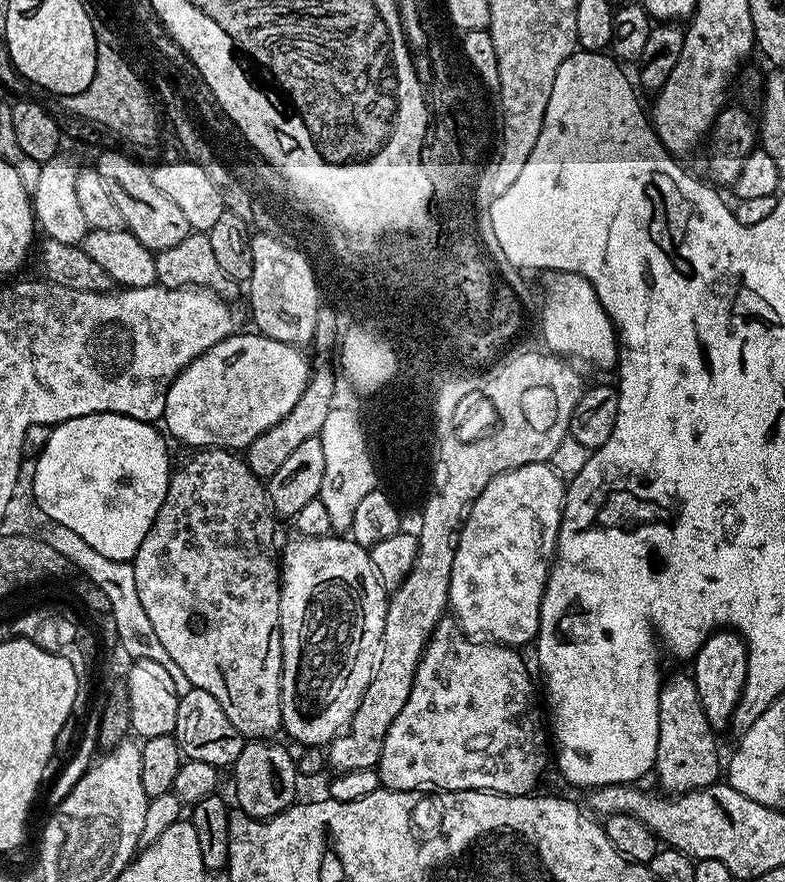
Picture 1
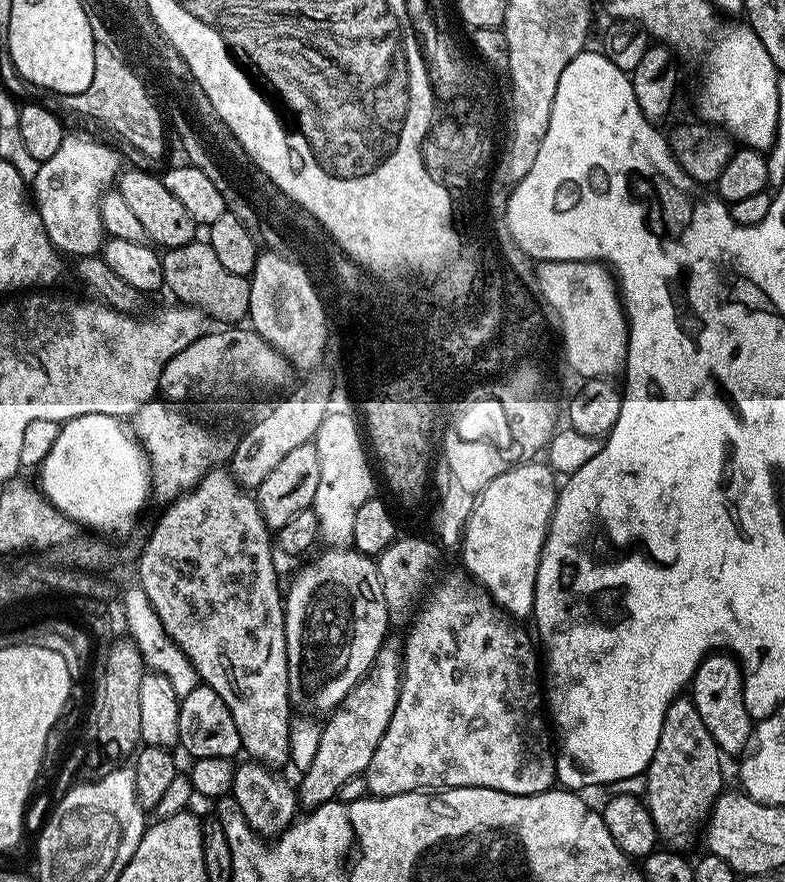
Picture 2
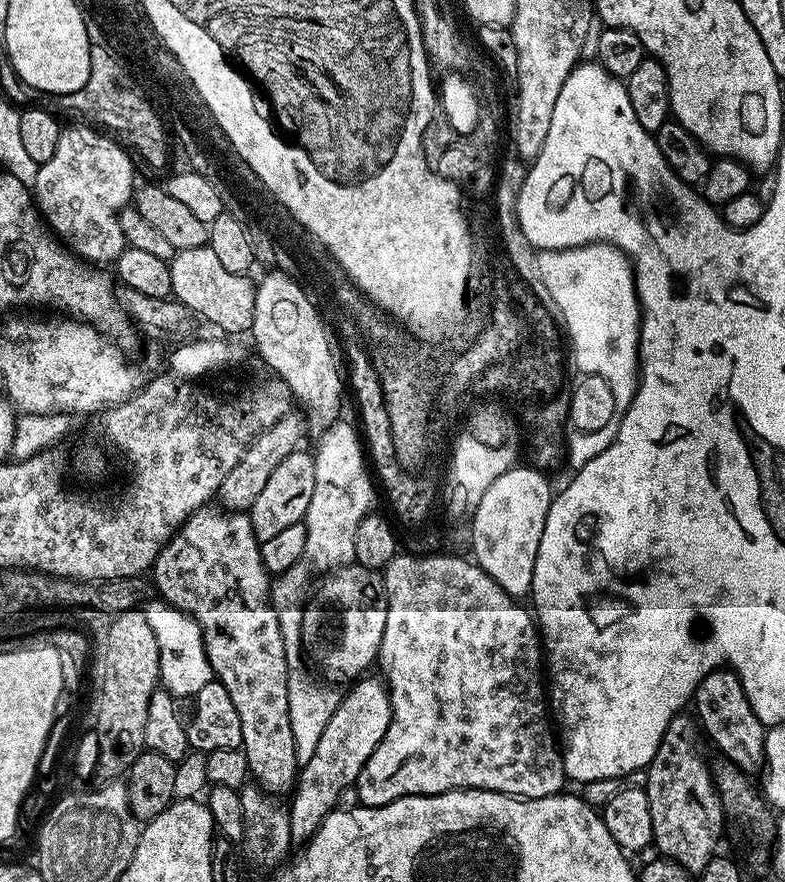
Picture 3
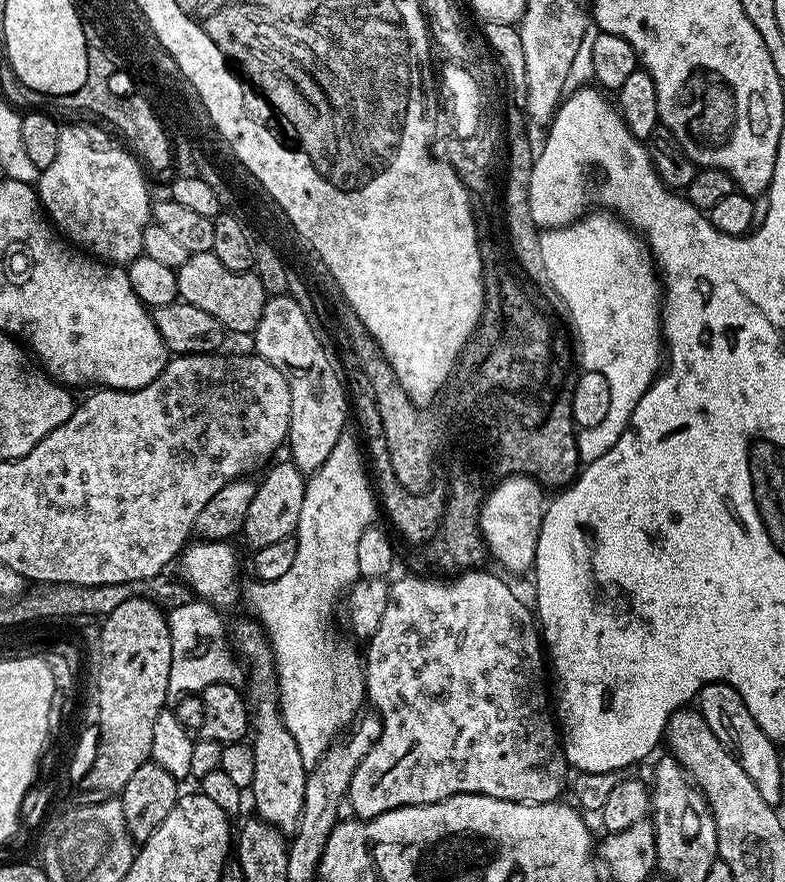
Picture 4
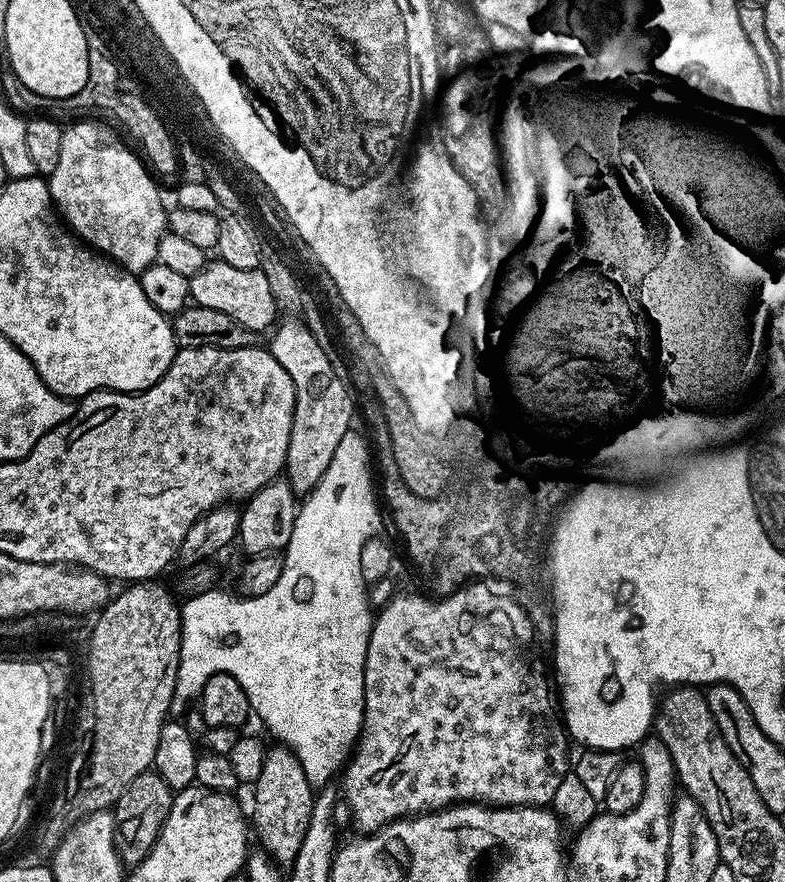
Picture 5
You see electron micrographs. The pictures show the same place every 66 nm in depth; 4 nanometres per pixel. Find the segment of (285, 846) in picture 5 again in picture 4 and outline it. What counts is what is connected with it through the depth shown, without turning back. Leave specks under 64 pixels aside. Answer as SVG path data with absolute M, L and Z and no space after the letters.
M248 620L237 626L234 648L248 659L248 680L253 684L252 696L250 694L250 747L254 754L254 782L250 795L259 819L282 833L291 834L300 821L302 798L306 796L306 778L310 770L302 762L302 754L298 754L298 742L294 742L280 717L272 646L259 623Z

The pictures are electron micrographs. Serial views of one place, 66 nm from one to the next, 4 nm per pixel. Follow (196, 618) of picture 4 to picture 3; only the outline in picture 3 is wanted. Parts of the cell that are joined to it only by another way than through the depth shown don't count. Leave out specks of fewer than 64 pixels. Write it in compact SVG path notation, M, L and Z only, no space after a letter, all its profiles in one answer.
M159 598L147 601L143 609L145 618L154 630L156 641L160 650L160 679L163 691L169 692L174 698L180 696L191 697L202 690L213 679L212 667L208 664L208 653L204 648L204 638L199 624L177 608L167 605Z

